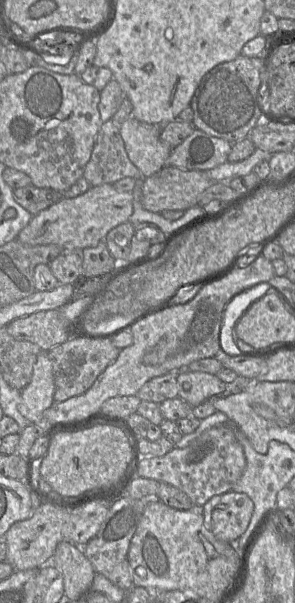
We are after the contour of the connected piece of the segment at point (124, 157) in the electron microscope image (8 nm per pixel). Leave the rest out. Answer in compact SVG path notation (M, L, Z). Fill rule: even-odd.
M112 120L102 123L83 177L91 186L113 184L126 177L135 180L146 178L130 161L119 126L116 126Z

